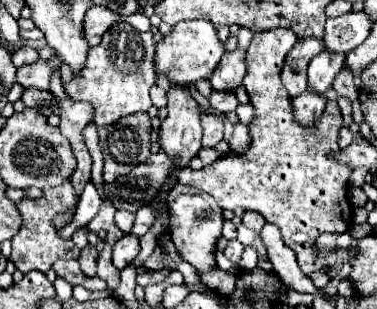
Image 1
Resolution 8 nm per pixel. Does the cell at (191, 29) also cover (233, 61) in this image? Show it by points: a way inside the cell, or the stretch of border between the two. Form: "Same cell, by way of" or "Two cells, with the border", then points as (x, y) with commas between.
Two cells, with the border (209, 79), (212, 75), (212, 72), (214, 71), (214, 68), (218, 67), (219, 61), (224, 57), (224, 54), (227, 52)

